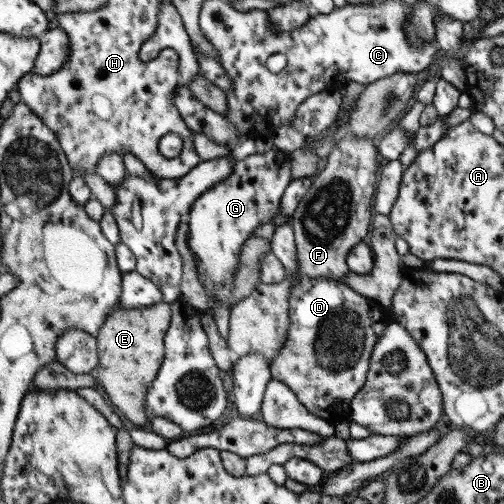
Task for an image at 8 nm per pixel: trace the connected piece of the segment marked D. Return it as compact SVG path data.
M290 224L276 226L270 245L272 245L272 254L282 262L284 270L286 270L286 277L291 276L293 278L290 299L288 299L291 325L288 329L287 341L279 350L278 357L272 361L271 378L289 386L289 389L296 394L299 401L312 414L327 420L331 425L339 425L350 418L350 403L360 393L366 382L368 370L370 370L372 349L385 326L393 322L394 319L389 308L356 293L356 290L348 287L340 279L304 277L298 271L295 234Z

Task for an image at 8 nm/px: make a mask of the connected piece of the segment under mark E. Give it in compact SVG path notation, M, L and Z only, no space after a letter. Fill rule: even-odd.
M162 301L148 308L122 308L122 306L117 305L108 313L96 336L99 358L98 367L90 373L90 376L98 379L100 386L110 398L110 404L116 408L116 411L123 418L124 424L128 427L143 428L150 422L146 416L147 412L144 410L145 396L148 387L156 378L164 361L164 337L170 326L171 316L172 309L170 304Z

